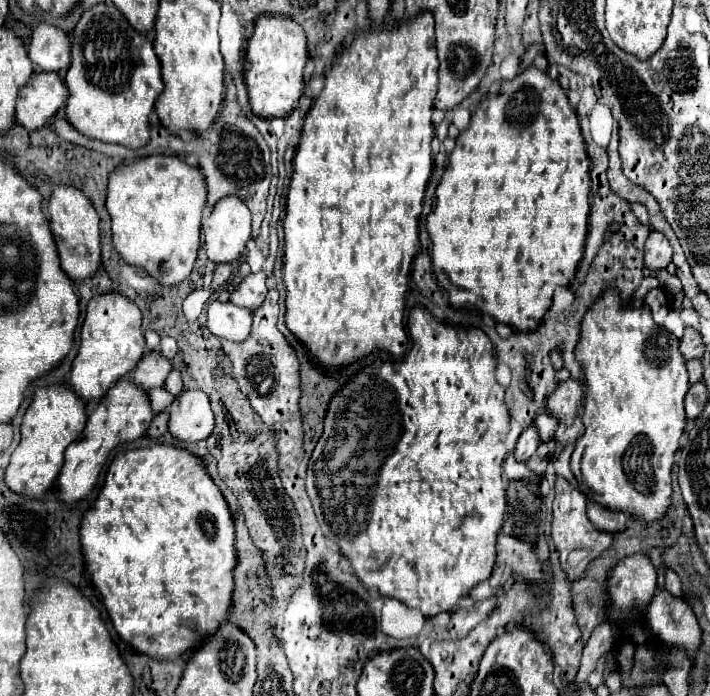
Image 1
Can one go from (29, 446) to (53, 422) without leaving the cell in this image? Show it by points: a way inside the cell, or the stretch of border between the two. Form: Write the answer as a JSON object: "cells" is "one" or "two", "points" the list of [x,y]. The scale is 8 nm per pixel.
{"cells":"one","points":[[42,431]]}

